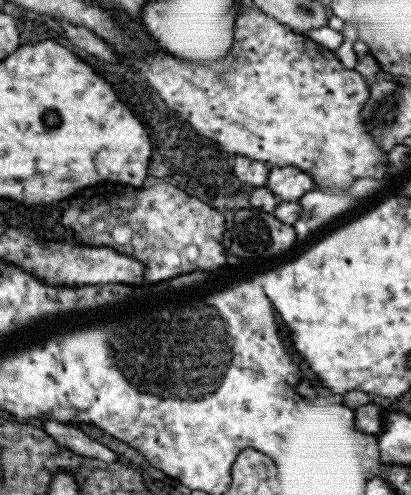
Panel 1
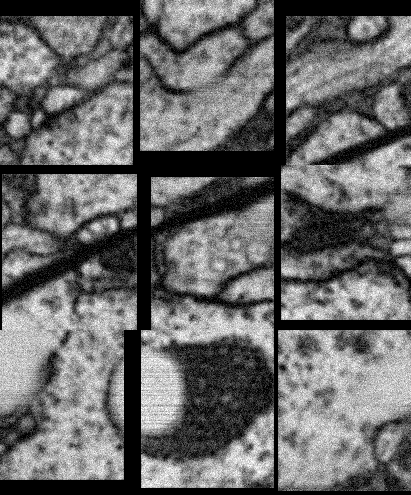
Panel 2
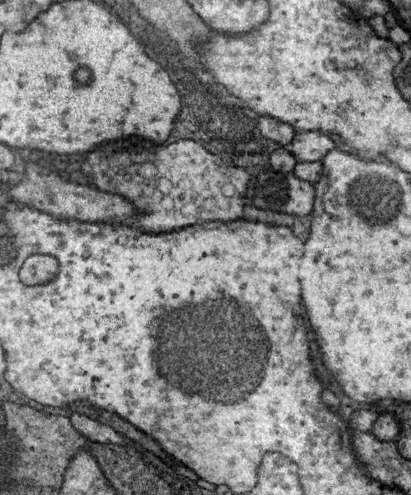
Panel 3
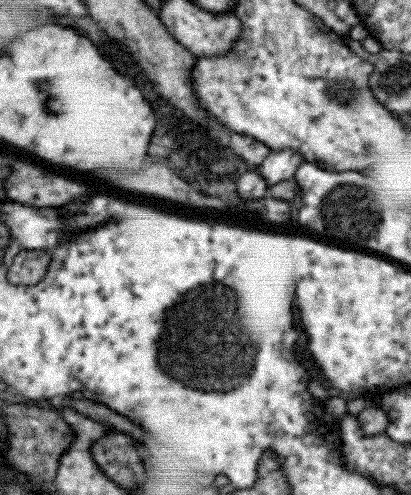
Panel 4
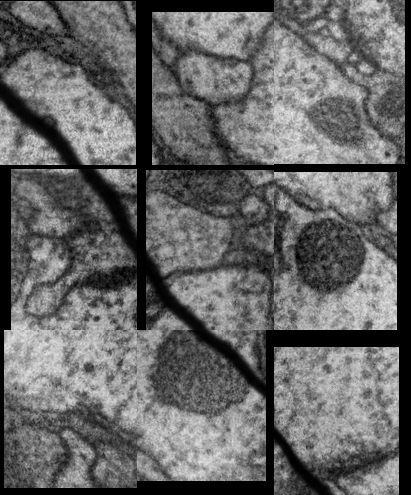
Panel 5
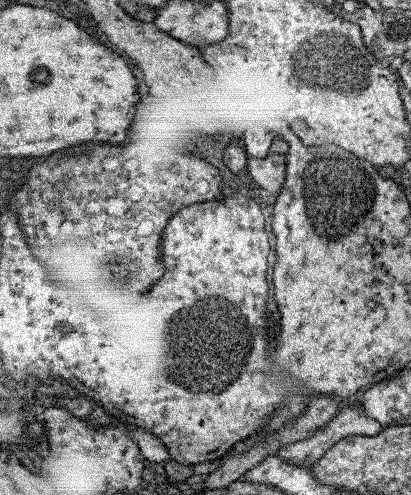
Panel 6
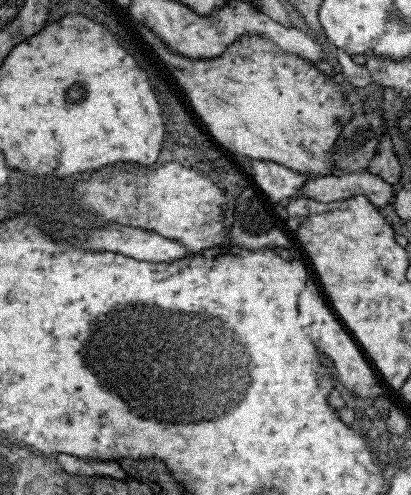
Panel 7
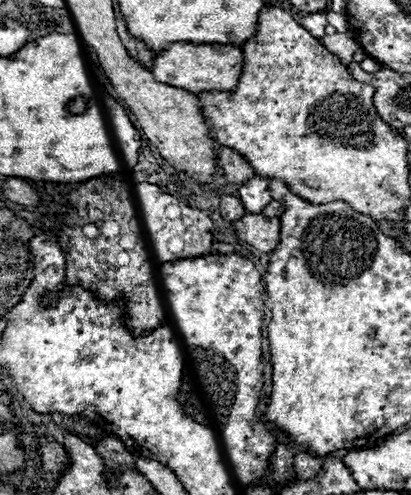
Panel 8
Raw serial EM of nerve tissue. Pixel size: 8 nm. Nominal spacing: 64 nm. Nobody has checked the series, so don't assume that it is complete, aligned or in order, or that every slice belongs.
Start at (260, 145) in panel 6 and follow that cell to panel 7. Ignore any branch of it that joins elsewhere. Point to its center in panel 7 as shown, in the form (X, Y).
(278, 182)

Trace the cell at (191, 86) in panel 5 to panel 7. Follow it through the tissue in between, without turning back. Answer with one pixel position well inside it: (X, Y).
(200, 37)

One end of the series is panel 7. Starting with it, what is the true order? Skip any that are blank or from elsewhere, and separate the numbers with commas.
7, 2, 1, 3, 4, 5, 8, 6

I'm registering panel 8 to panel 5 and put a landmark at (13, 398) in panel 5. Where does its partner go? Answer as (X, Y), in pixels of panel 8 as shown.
(20, 405)

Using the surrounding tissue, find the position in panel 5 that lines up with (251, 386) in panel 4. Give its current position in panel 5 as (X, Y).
(242, 405)

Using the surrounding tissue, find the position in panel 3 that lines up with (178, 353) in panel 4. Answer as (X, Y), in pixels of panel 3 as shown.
(187, 364)

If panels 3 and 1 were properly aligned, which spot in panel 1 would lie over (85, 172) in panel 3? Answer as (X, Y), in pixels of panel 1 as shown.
(64, 223)

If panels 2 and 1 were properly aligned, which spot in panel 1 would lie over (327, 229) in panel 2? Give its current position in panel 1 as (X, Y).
(48, 224)

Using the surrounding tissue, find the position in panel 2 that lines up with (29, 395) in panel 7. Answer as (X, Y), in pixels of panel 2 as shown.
(338, 438)

